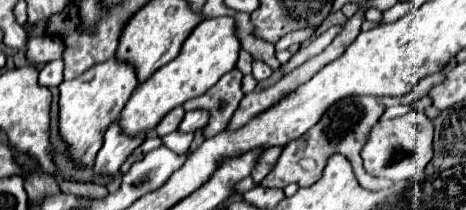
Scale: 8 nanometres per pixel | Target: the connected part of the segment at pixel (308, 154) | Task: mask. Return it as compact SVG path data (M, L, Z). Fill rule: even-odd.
M353 96L353 98L343 98L341 102L333 104L325 112L325 118L321 118L321 122L317 122L317 126L313 126L301 138L289 142L283 148L283 154L279 156L275 168L263 178L261 186L265 186L265 188L285 188L291 182L295 182L299 186L311 186L321 176L321 170L325 168L325 158L329 158L329 154L333 154L333 152L341 152L351 160L353 172L357 174L357 180L359 180L361 186L365 186L367 190L389 188L393 182L367 174L365 168L363 168L361 156L359 156L361 146L365 144L365 138L367 138L369 130L379 120L383 110L385 110L385 104L377 96Z

